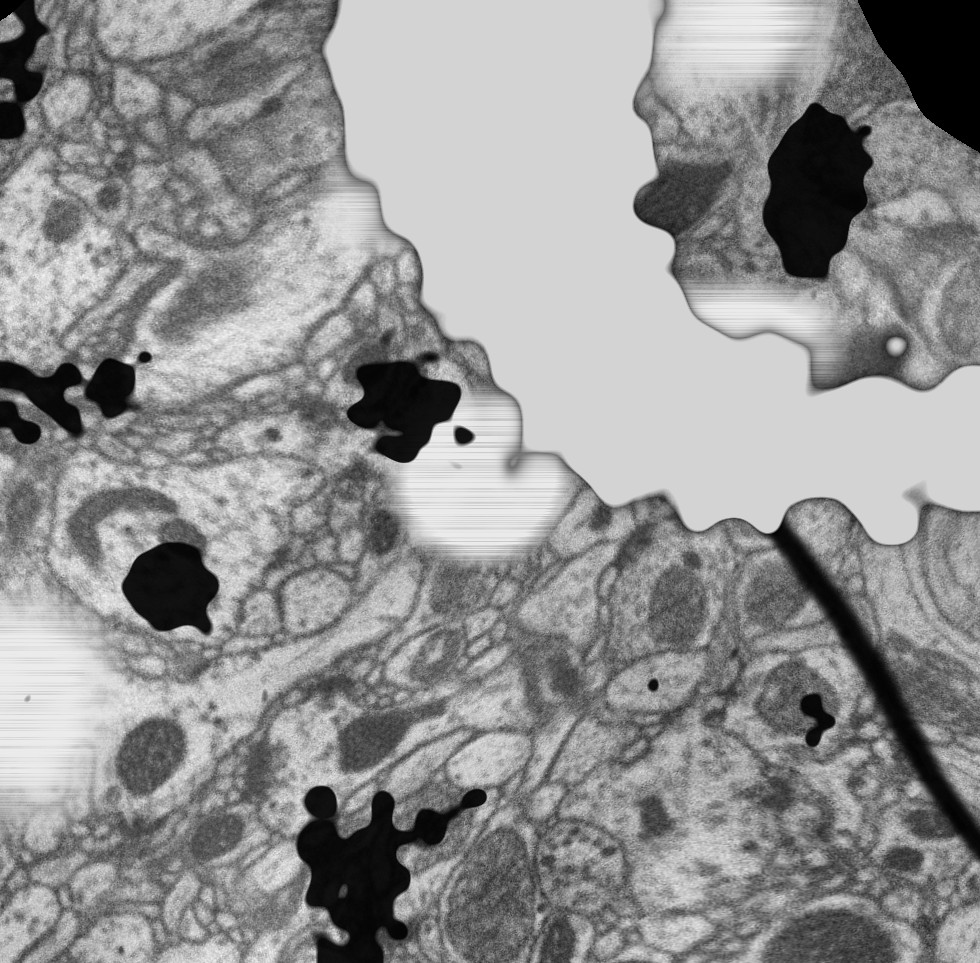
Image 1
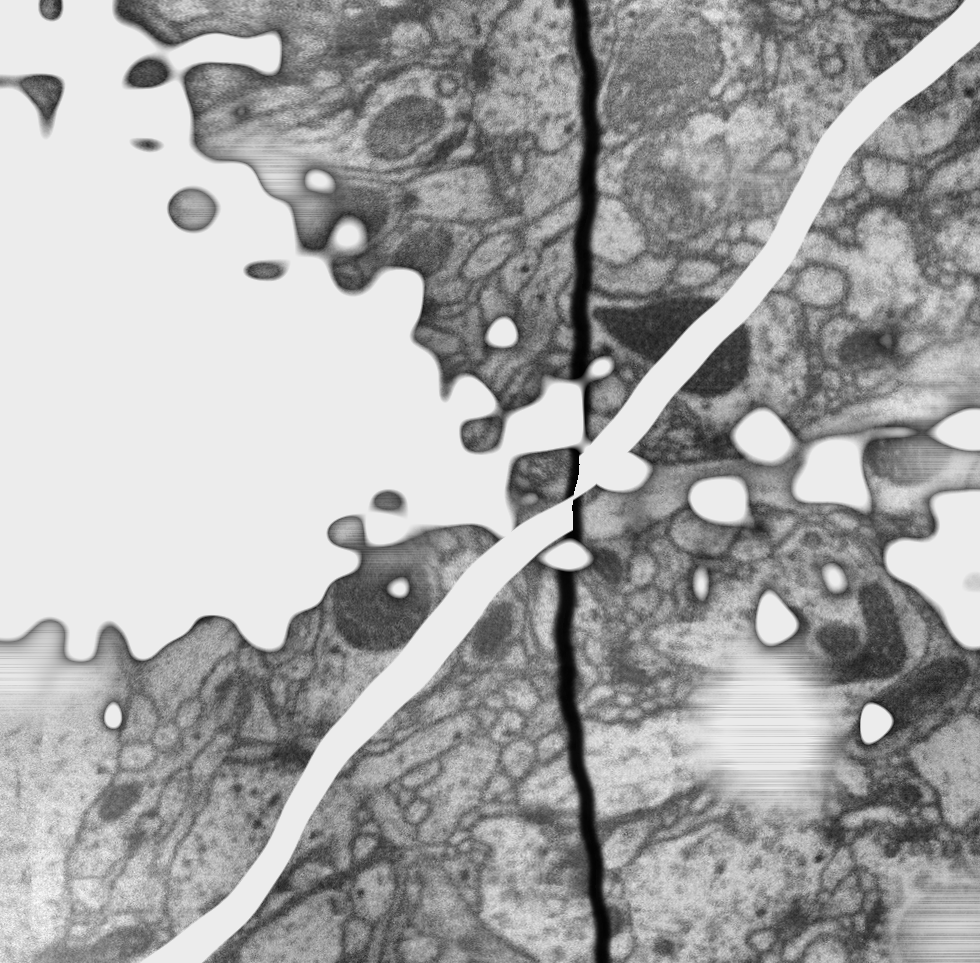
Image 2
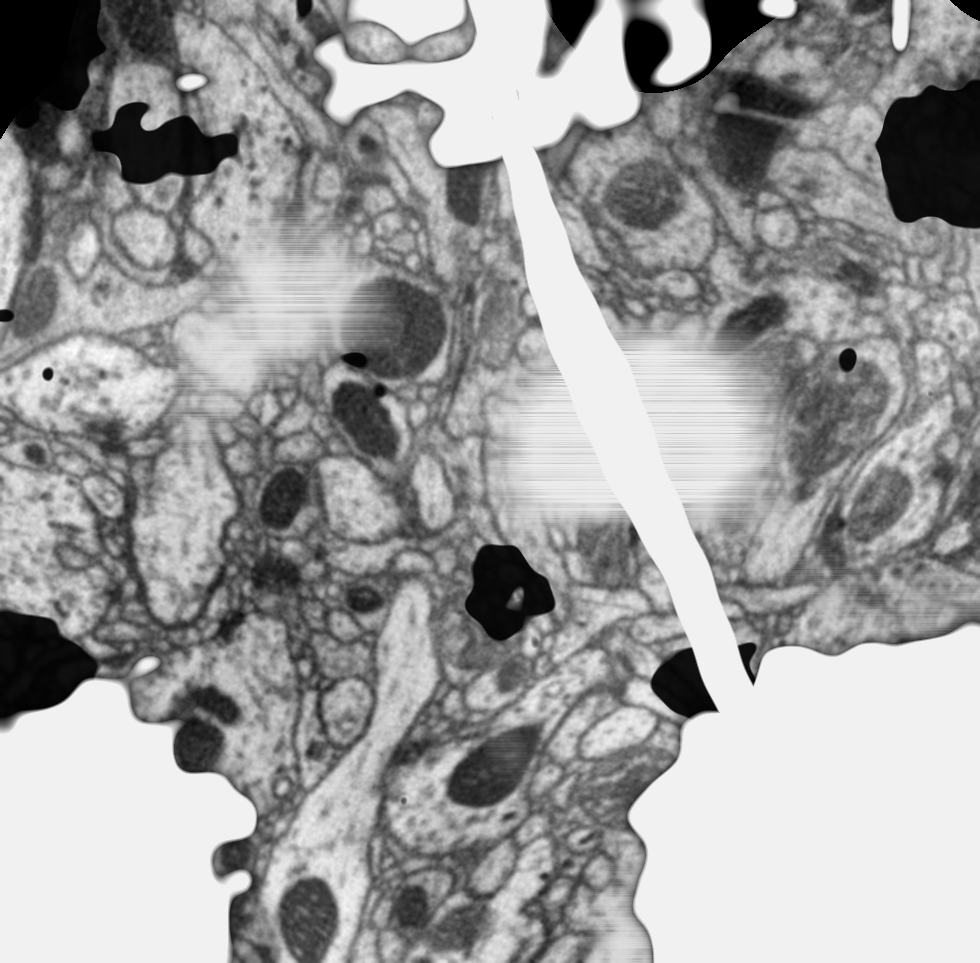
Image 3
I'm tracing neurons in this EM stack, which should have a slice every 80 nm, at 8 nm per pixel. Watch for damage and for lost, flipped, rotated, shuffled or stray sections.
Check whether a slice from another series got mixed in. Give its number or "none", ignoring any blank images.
none

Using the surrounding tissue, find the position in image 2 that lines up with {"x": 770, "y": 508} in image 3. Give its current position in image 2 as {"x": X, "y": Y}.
{"x": 424, "y": 220}

